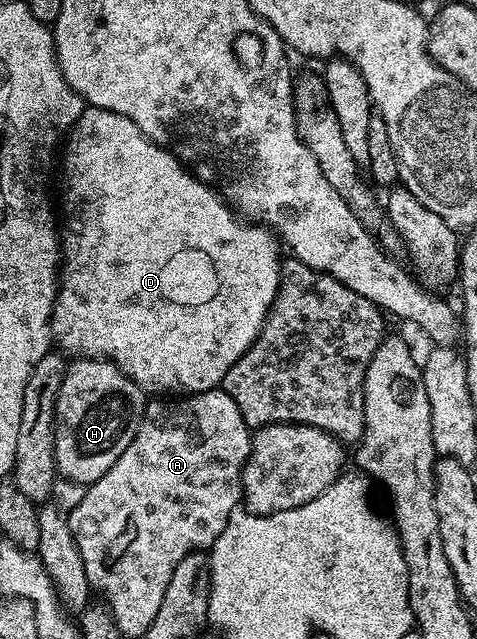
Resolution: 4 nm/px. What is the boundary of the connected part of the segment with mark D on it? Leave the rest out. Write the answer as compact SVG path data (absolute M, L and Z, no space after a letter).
M86 106L81 112L77 123L71 128L67 138L64 140L65 147L65 207L69 210L69 232L63 235L63 262L59 268L59 286L57 288L57 300L53 306L53 318L51 320L51 339L54 344L57 343L62 352L69 357L84 357L87 359L107 359L110 363L114 363L118 369L126 375L131 381L135 381L141 386L141 390L146 393L152 391L165 391L161 393L180 393L182 396L198 395L200 391L211 391L221 387L223 377L227 373L227 369L231 369L231 365L235 365L235 361L239 361L239 357L243 357L243 353L247 353L249 346L255 341L255 337L261 331L261 327L265 323L267 313L271 309L271 305L277 296L277 290L281 284L281 262L283 255L277 252L279 248L279 240L268 227L258 225L252 221L242 222L236 211L232 210L228 203L212 190L207 183L201 182L186 164L180 159L173 156L172 151L168 151L166 147L161 147L157 143L150 141L146 135L139 129L139 125L135 125L135 121L131 121L127 117L123 117L119 113L111 113L107 109L99 109L98 107Z

